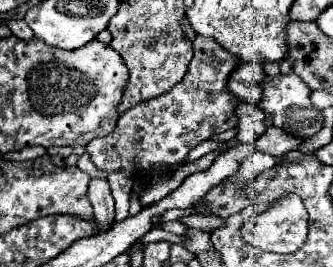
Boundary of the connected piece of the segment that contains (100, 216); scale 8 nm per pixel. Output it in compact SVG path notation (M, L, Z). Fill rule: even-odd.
M92 178L88 184L88 200L94 206L94 218L102 228L110 228L114 220L114 198L110 194L108 182L104 178Z

